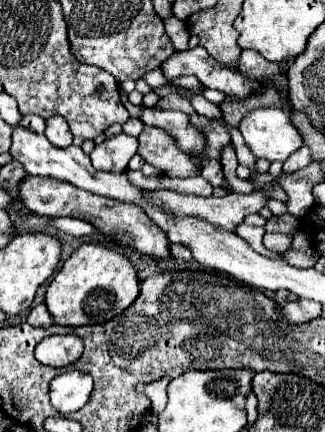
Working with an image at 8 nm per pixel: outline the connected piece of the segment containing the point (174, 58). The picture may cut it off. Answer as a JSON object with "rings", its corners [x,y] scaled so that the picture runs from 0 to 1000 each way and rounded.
{"rings":[[[625,109],[575,113],[575,118],[538,118],[508,146],[502,146],[502,174],[514,188],[557,178],[557,174],[600,174],[631,201],[674,206],[686,215],[705,215],[717,225],[772,220],[791,211],[797,192],[717,169],[711,160],[668,146]]]}

